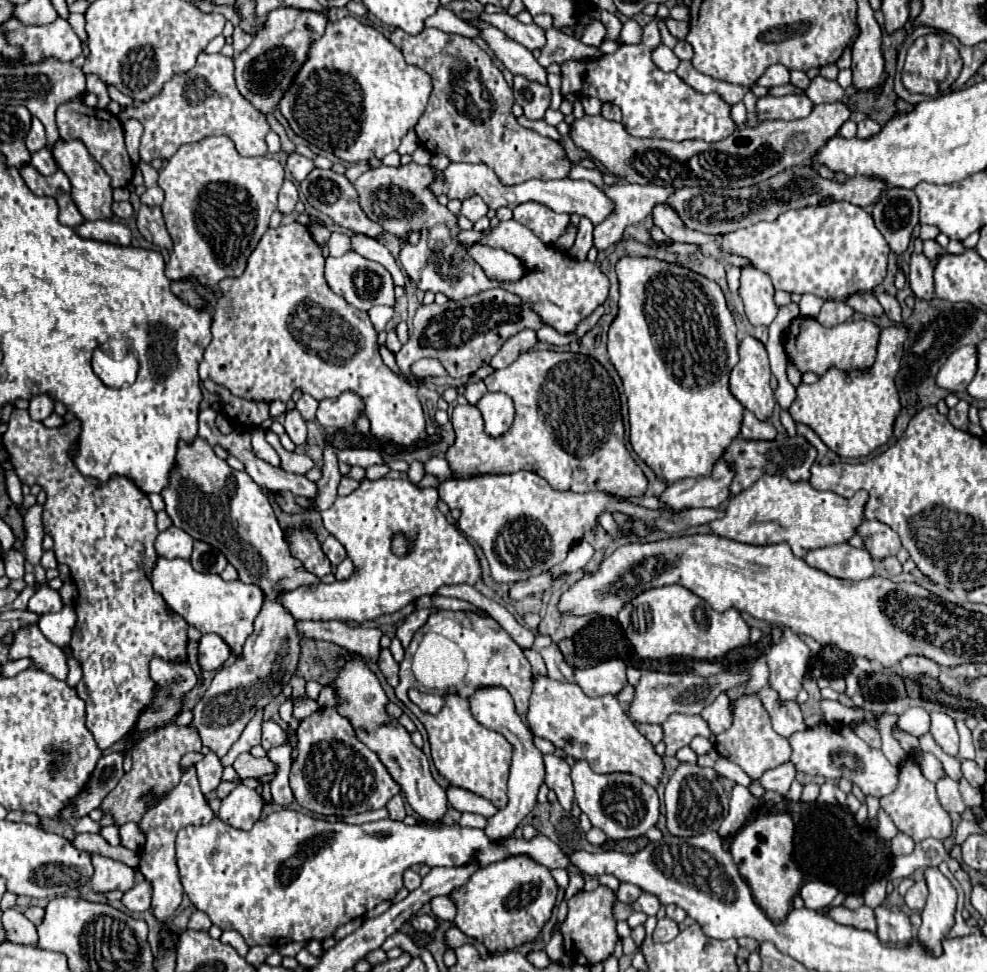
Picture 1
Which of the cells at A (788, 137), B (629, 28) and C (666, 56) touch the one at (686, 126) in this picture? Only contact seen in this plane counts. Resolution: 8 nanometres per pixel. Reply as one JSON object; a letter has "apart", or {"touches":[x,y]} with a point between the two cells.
{"A":{"touches":[675,141]},"B":{"touches":[634,43]},"C":{"touches":[656,64]}}

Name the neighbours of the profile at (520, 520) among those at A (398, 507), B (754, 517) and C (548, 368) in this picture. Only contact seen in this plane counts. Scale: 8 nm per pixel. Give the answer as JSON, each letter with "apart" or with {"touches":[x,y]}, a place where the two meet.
{"A":{"touches":[461,532]},"B":{"touches":[717,519]},"C":{"touches":[540,477]}}

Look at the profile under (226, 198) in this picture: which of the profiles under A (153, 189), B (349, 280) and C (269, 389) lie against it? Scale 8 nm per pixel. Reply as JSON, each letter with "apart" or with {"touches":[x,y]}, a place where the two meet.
{"A":{"touches":[161,188]},"B":"apart","C":{"touches":[246,262]}}

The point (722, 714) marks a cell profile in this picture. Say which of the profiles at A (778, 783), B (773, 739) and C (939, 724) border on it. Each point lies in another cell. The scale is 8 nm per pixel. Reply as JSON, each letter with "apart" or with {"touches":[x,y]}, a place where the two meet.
{"A":"apart","B":{"touches":[729,727]},"C":"apart"}

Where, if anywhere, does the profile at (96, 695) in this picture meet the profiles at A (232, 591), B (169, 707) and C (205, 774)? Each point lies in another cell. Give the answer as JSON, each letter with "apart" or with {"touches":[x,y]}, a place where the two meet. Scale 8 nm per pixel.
{"A":{"touches":[153,587]},"B":{"touches":[155,684]},"C":"apart"}

